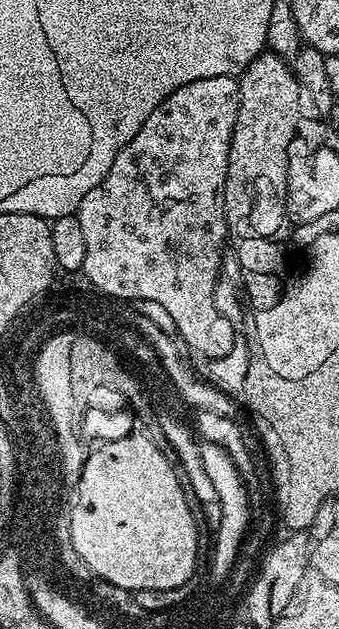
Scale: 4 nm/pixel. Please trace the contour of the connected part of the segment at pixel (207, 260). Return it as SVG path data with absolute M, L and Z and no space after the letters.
M224 75L223 77L191 81L191 85L183 85L179 89L175 89L175 93L167 96L155 109L155 113L151 113L151 117L147 117L147 121L143 121L143 129L139 129L139 133L135 133L135 137L131 137L131 141L127 141L127 145L123 145L123 149L119 149L119 157L115 157L115 161L111 161L111 169L107 173L107 177L103 177L103 181L99 185L95 185L95 189L91 189L91 193L87 193L87 197L83 197L76 213L79 225L83 225L83 237L87 244L83 275L86 275L97 286L94 288L100 294L110 296L117 301L146 299L147 302L162 307L166 317L173 322L174 328L172 327L172 330L174 332L177 330L181 334L182 340L180 339L180 342L182 344L185 342L195 354L202 355L205 361L221 359L227 353L231 353L235 342L235 336L233 336L234 320L227 319L217 312L217 301L213 298L213 294L217 288L217 276L221 274L223 252L226 250L224 247L225 239L227 240L227 228L223 193L225 192L225 178L229 164L229 146L241 104L239 101L240 88L241 84L234 76Z

